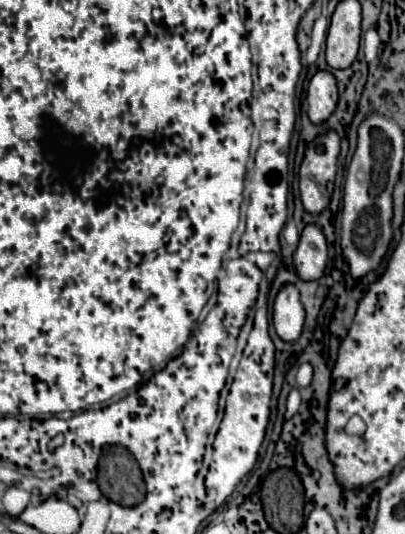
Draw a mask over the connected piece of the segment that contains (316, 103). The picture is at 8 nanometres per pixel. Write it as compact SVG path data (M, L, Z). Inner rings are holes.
M318 71L308 87L308 117L312 123L320 125L328 121L328 117L338 107L338 87L336 79L328 71Z

